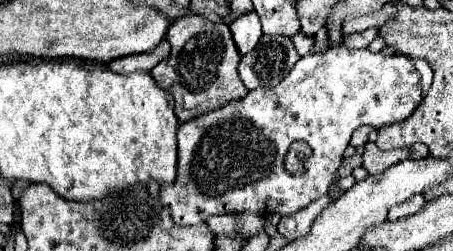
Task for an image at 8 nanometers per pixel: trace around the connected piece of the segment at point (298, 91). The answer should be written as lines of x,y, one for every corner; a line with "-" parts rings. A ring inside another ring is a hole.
345,45
331,47
323,53
305,55
293,65
291,73
277,87
249,91
243,99
235,99
221,109
203,113
179,125
177,179
171,187
161,189
161,203
181,227
203,223
207,217
221,213
291,215
329,191
343,161
343,151
347,149
351,133
357,127
373,125
379,129
383,125
403,121
403,117
409,117
415,111
421,99
421,77
413,61
405,55
385,57
381,51
355,51
347,49
-
293,141
305,141
313,151
305,163
303,175
291,175
283,167
283,159

